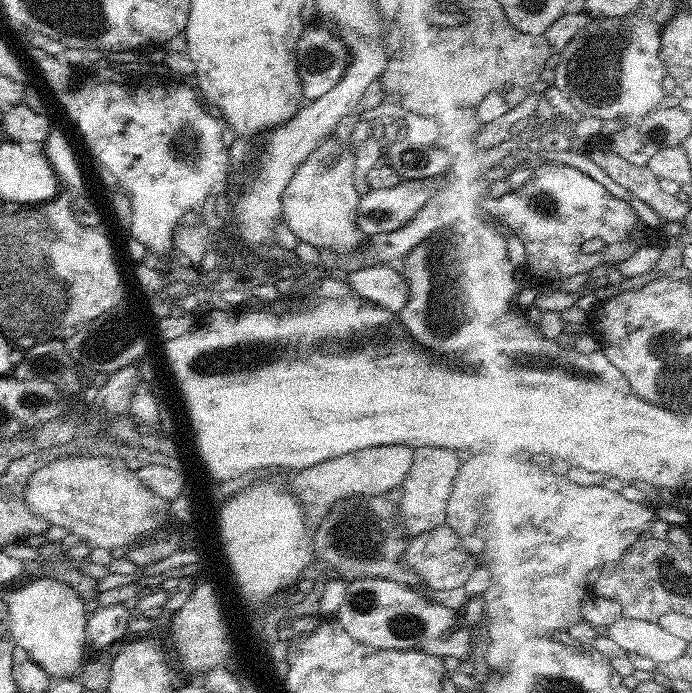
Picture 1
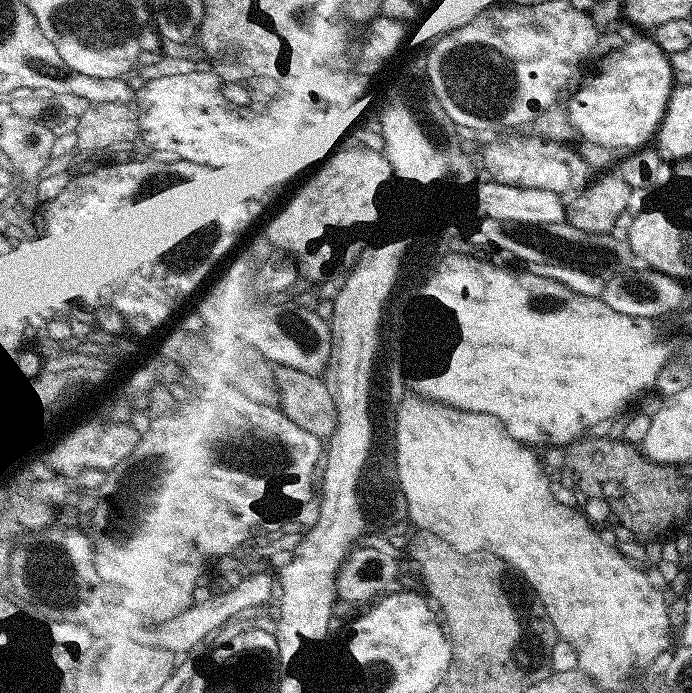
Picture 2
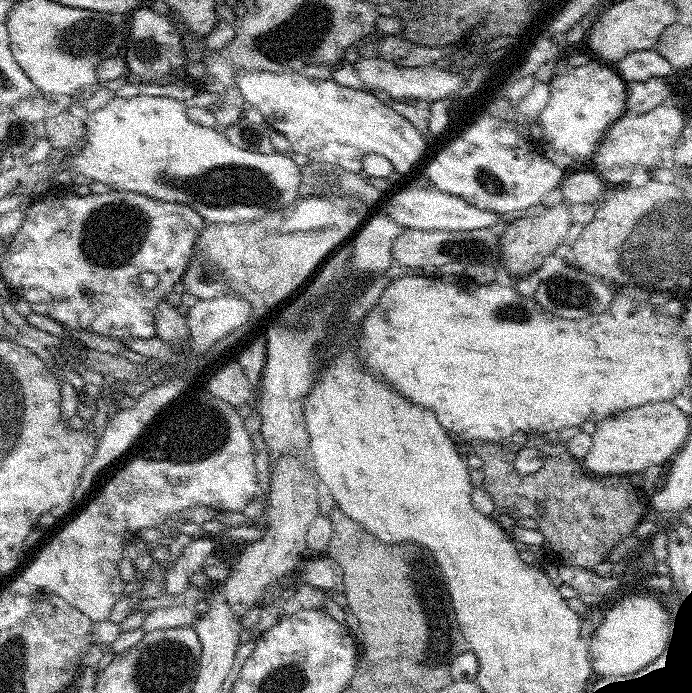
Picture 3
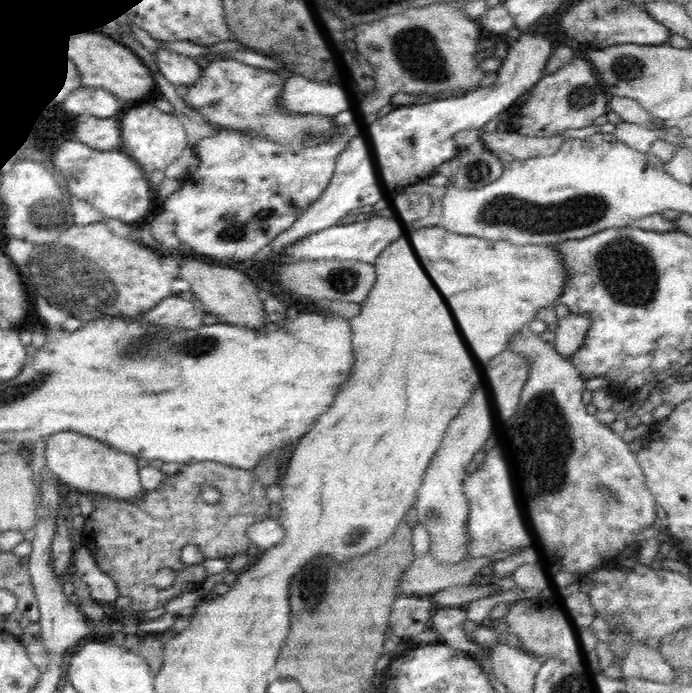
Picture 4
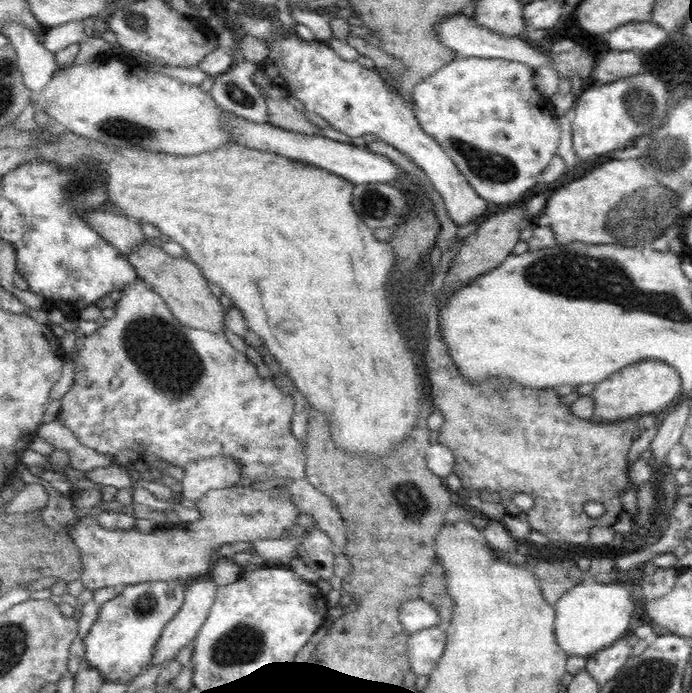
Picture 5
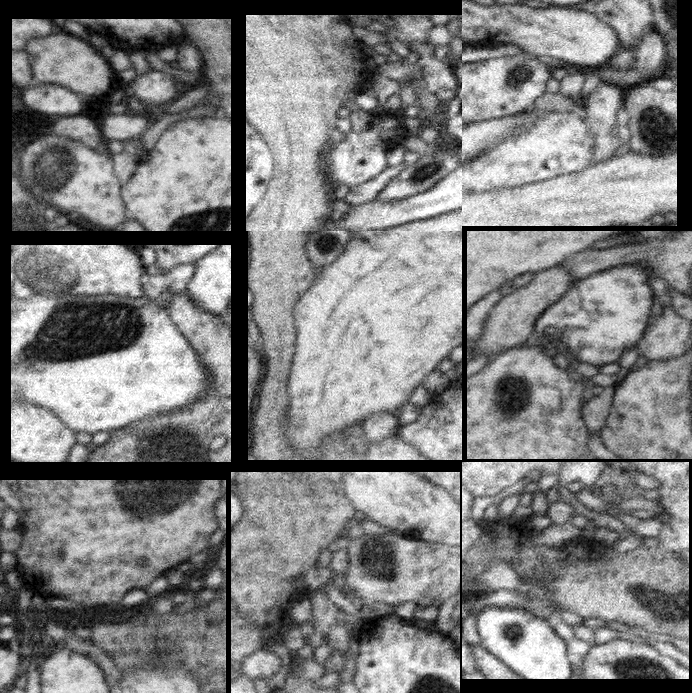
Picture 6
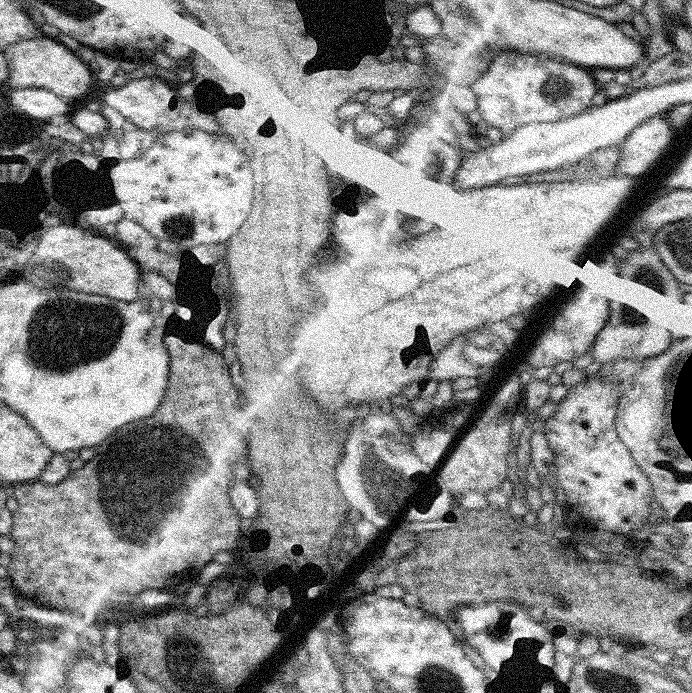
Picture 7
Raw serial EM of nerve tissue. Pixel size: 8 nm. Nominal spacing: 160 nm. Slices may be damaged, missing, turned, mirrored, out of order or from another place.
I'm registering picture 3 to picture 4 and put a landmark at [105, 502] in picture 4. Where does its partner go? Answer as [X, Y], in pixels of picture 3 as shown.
[632, 473]

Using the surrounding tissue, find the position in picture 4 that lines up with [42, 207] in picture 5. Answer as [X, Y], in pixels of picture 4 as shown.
[665, 296]

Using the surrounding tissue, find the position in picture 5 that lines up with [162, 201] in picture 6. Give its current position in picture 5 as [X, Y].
[522, 138]

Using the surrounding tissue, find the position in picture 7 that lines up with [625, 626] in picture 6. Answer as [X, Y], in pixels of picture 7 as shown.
[613, 643]

